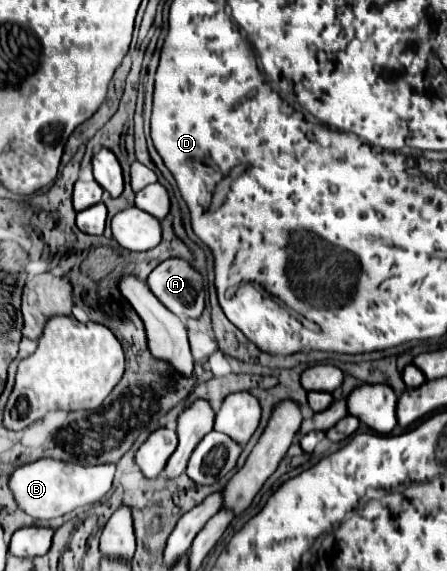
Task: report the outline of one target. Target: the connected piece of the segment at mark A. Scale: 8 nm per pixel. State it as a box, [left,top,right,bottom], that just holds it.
[147,259,205,317]

